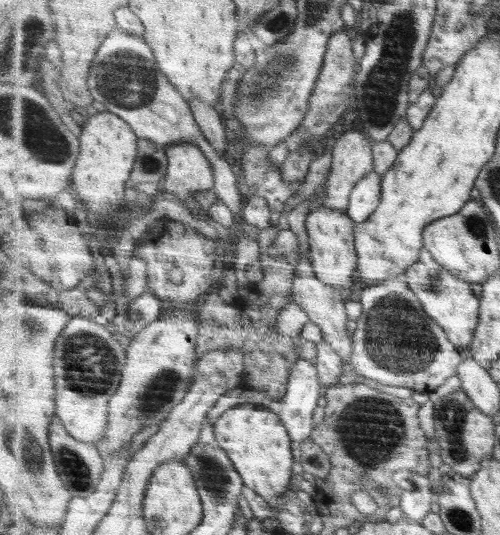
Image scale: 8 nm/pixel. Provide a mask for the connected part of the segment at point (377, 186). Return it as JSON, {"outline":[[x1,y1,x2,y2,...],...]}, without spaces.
{"outline":[[374,170,353,189,348,213,353,217,356,226,369,220,379,209,383,198,383,181,386,177]]}

